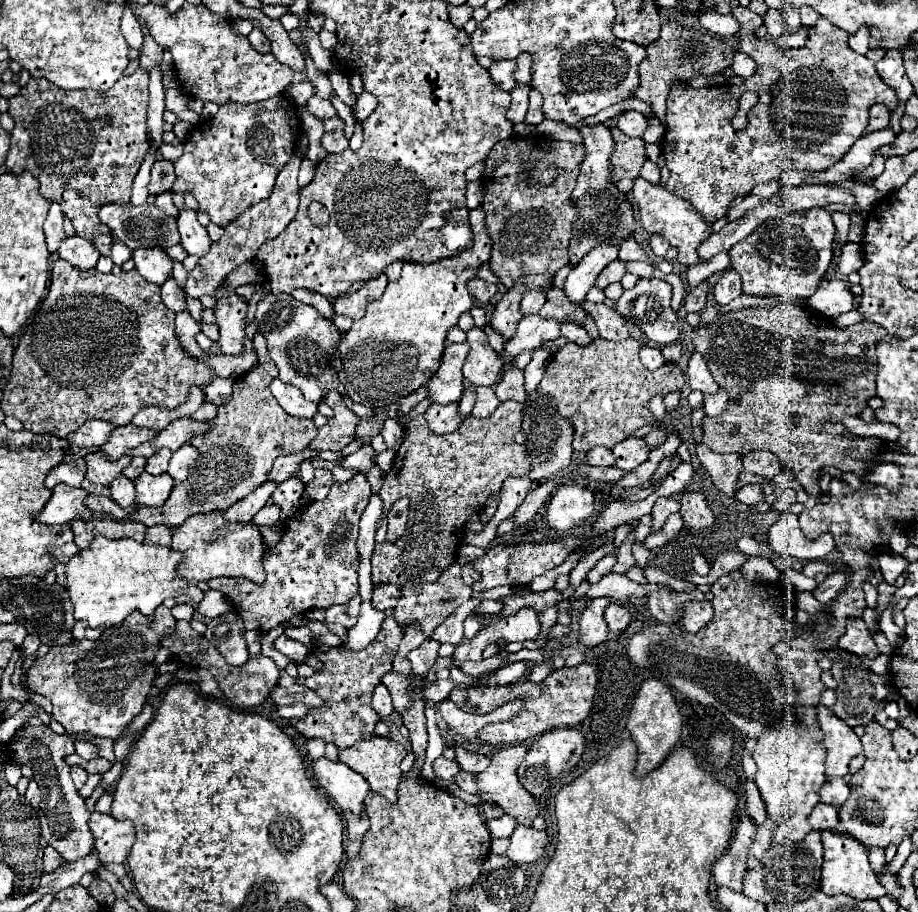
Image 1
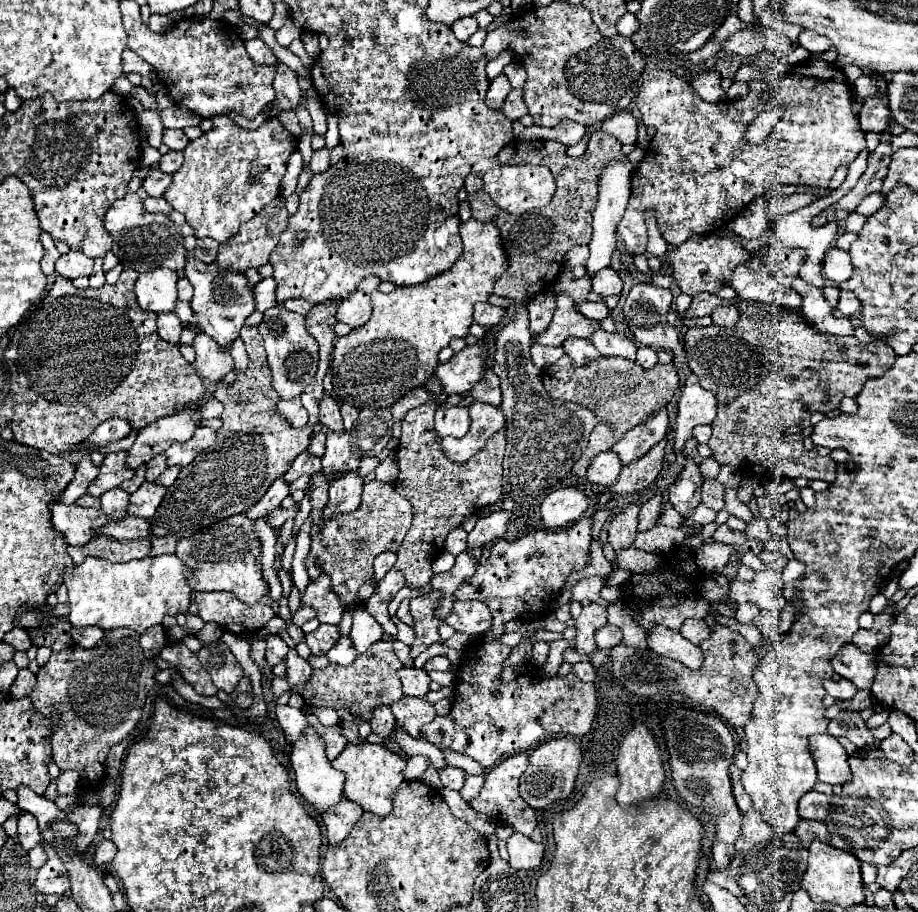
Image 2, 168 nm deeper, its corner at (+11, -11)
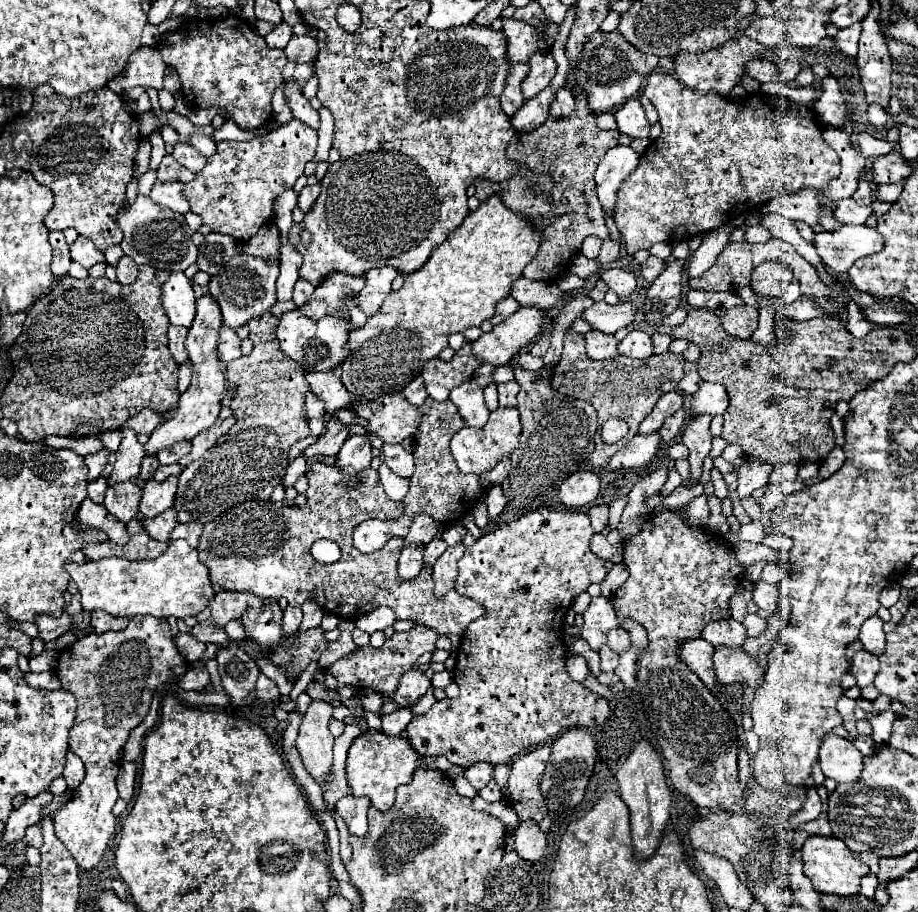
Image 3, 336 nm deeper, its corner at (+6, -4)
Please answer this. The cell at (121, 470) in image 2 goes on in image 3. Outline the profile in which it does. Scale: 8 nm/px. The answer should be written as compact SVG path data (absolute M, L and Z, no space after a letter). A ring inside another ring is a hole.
M129 428L123 430L123 440L121 440L121 446L115 456L117 456L117 462L113 466L111 478L107 480L109 486L113 486L117 482L127 482L127 480L133 480L139 476L139 468L145 458L145 448L137 442L137 434L133 430L129 430Z

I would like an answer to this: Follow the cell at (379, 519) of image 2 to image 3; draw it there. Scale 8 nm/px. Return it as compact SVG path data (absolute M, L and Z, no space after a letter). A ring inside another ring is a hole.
M311 464L309 472L309 488L305 492L307 504L305 506L289 506L287 502L273 502L273 500L247 500L243 504L235 504L227 512L223 512L217 520L209 522L201 534L201 544L199 544L199 560L209 568L211 582L221 586L223 590L235 590L235 592L251 592L259 598L287 598L289 604L293 606L303 606L303 602L313 600L317 602L325 612L335 614L343 620L357 620L371 610L379 606L387 606L395 612L397 620L413 620L421 622L427 628L437 630L439 634L461 634L465 632L467 624L477 620L479 616L485 614L485 608L477 604L475 600L469 600L467 596L457 594L455 590L447 592L445 596L437 598L433 594L433 568L421 568L417 578L411 580L401 580L397 574L397 564L399 564L399 554L403 548L403 538L391 538L385 548L371 552L371 554L361 554L353 546L353 530L359 526L359 522L369 520L369 518L379 518L379 520L397 520L403 516L403 504L393 502L377 476L377 470L365 468L361 472L359 484L349 486L345 484L345 474L337 466L325 466L325 464ZM319 538L329 538L339 544L341 548L341 560L333 564L321 564L315 562L311 556L311 544Z

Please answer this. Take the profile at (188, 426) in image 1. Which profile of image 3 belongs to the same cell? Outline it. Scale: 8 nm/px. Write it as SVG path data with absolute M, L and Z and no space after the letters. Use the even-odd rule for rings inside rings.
M231 416L231 418L227 418L227 420L217 420L211 428L207 428L205 432L199 432L199 434L193 438L193 442L191 442L191 452L189 452L187 456L183 456L183 458L179 460L179 464L181 464L181 466L187 466L187 464L199 460L211 446L217 444L217 440L219 440L235 422L237 422L235 416Z

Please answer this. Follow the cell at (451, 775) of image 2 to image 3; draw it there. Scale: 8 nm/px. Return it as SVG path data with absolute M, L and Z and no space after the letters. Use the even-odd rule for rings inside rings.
M481 762L481 764L475 764L473 768L467 768L465 778L471 782L471 786L475 790L481 790L493 780L493 764Z

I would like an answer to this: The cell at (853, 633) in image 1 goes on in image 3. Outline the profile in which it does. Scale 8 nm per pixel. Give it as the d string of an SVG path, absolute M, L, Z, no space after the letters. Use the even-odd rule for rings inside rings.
M859 650L853 658L853 666L851 666L853 676L857 678L857 686L865 688L869 684L873 684L873 678L879 672L879 658L875 654L869 654L865 650Z

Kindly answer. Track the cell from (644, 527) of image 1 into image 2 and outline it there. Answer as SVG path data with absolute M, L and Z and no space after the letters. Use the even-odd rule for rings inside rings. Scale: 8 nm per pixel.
M660 493L656 497L652 497L650 501L646 501L638 513L638 531L646 531L646 529L652 529L656 525L656 519L658 519L658 513L660 513Z

